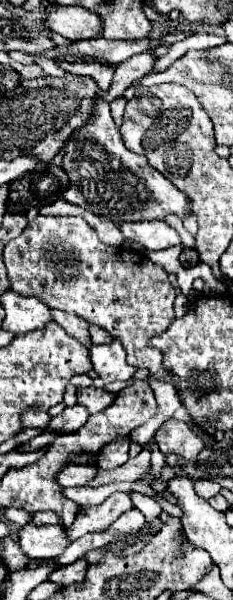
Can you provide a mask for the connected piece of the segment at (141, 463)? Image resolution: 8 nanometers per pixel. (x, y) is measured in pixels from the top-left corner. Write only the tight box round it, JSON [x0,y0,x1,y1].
[90,447,152,485]

